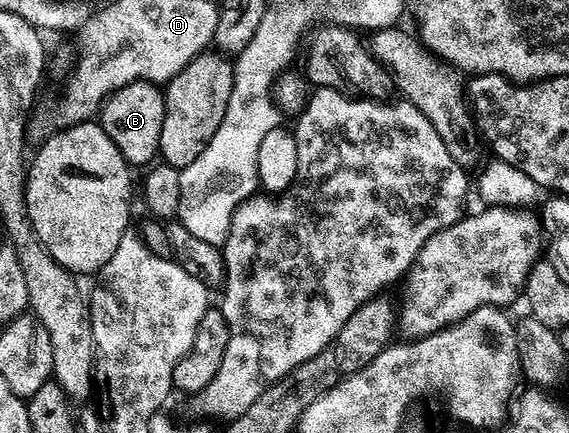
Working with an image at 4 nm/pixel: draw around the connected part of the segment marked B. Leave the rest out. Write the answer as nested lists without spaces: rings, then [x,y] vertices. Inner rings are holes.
[[[135,81],[114,91],[100,107],[98,123],[110,135],[114,147],[122,151],[129,166],[148,167],[157,160],[162,139],[164,118],[164,94],[159,84],[150,81]]]

